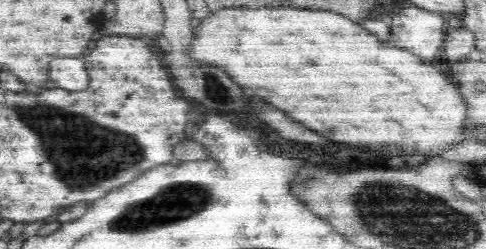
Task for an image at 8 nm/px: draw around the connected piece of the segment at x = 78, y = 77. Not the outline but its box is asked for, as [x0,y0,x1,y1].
[46,55,89,90]

